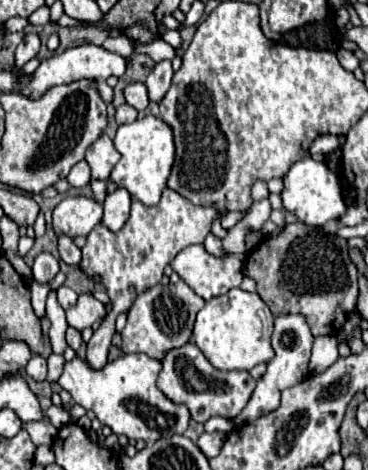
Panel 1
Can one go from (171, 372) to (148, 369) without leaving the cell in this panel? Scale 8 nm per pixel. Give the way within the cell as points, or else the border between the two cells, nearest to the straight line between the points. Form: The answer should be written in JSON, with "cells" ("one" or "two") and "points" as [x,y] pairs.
{"cells":"two","points":[[159,359],[161,370],[157,379],[157,387],[174,404],[184,405],[189,410],[191,419]]}

